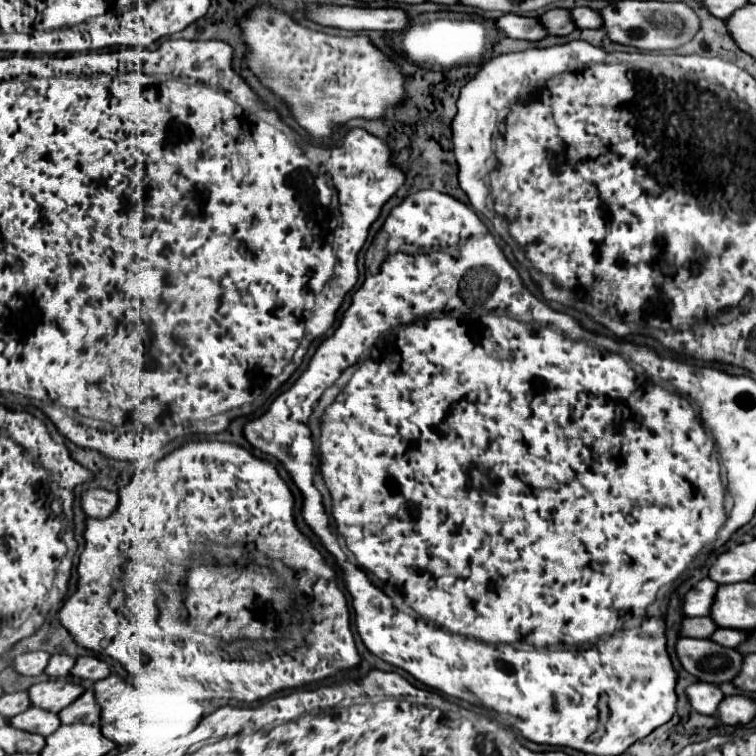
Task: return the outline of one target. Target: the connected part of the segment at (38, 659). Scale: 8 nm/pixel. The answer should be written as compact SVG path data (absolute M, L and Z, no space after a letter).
M30 651L14 659L14 669L22 675L42 675L48 661L50 661L50 655L46 651Z

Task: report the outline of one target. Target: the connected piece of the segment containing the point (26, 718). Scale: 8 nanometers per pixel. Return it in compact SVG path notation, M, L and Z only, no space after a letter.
M32 705L24 713L12 717L10 725L18 727L22 731L40 733L40 735L48 737L60 727L60 717L56 713L52 713L52 711L46 711L46 709L40 709L40 707Z

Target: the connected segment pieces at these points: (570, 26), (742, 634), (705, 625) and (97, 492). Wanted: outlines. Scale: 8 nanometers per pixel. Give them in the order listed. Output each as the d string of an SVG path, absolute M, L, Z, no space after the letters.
M550 9L540 17L540 23L550 31L550 35L568 35L576 29L570 9Z
M718 629L712 639L716 643L722 643L726 647L738 647L742 643L748 641L748 633L746 631L730 631L730 629Z
M688 617L682 621L680 633L684 637L710 637L718 625L712 621L712 617Z
M92 489L82 495L82 509L88 517L106 519L110 517L118 507L118 495L106 489Z

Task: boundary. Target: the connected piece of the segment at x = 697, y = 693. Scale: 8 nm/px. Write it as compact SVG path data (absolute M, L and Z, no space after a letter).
M696 681L694 685L690 685L686 689L688 697L690 697L690 703L696 711L700 713L706 713L706 715L716 715L722 699L724 699L724 693L720 691L718 685L714 683L704 683L704 681Z

